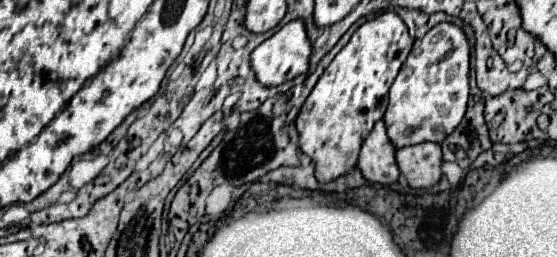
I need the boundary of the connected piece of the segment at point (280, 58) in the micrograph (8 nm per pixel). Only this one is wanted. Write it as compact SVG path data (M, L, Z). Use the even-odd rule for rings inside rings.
M291 20L287 22L279 32L275 32L271 38L261 42L251 56L251 66L255 70L257 80L263 86L279 86L287 80L293 80L301 74L307 72L309 68L309 58L311 58L313 46L309 42L309 36L305 32L305 24L301 20Z

